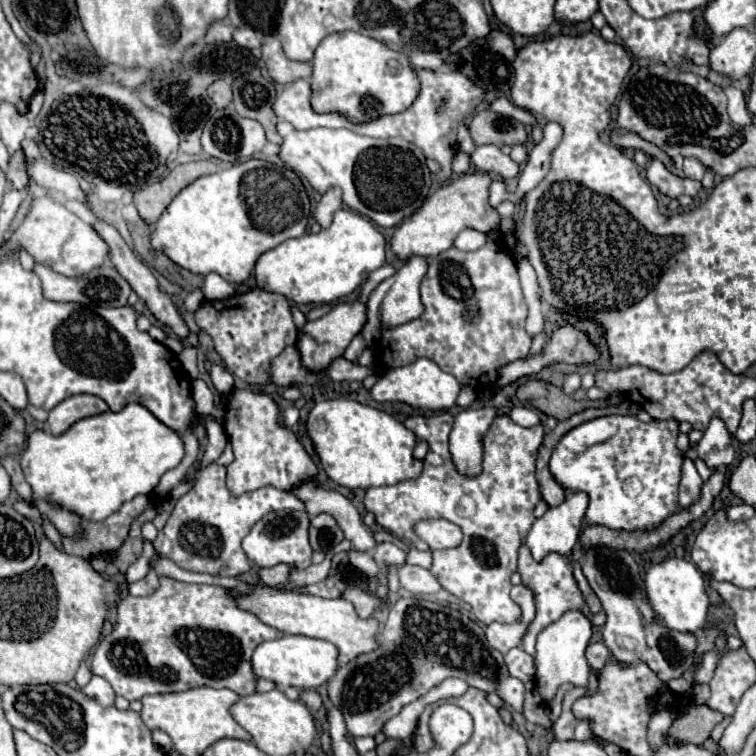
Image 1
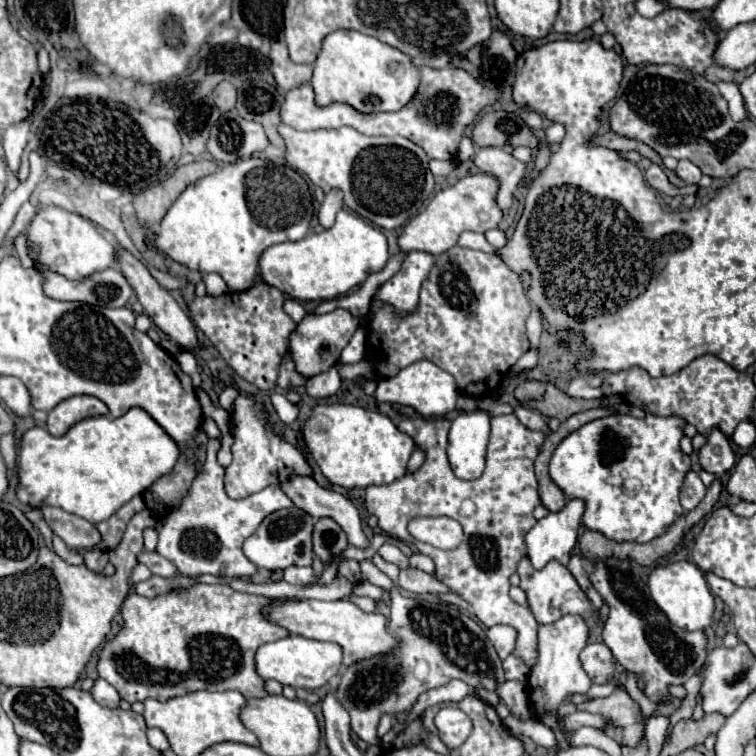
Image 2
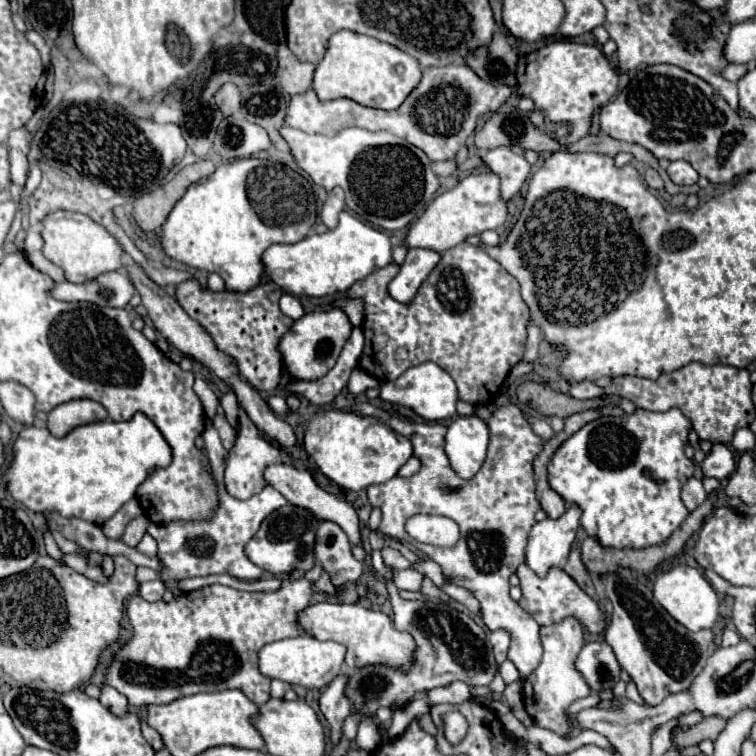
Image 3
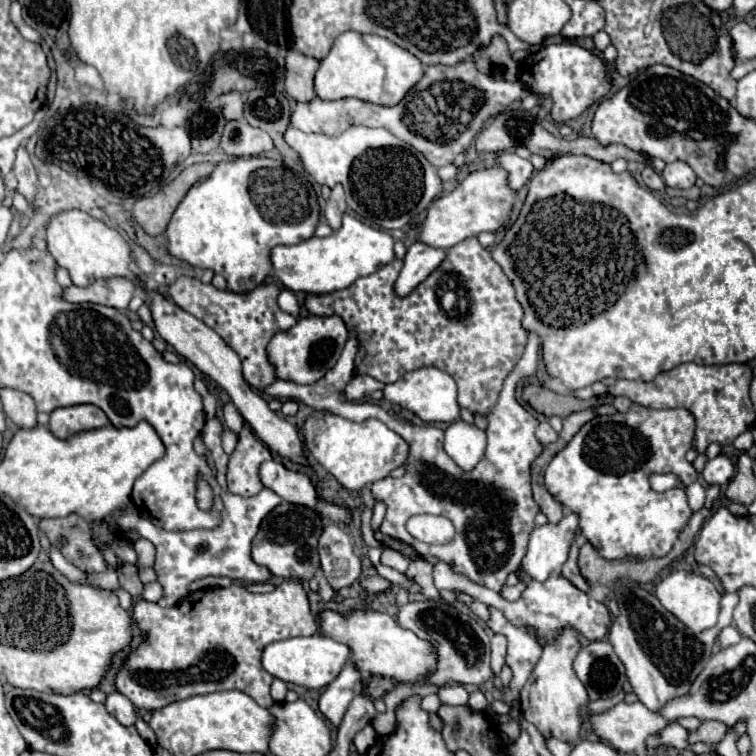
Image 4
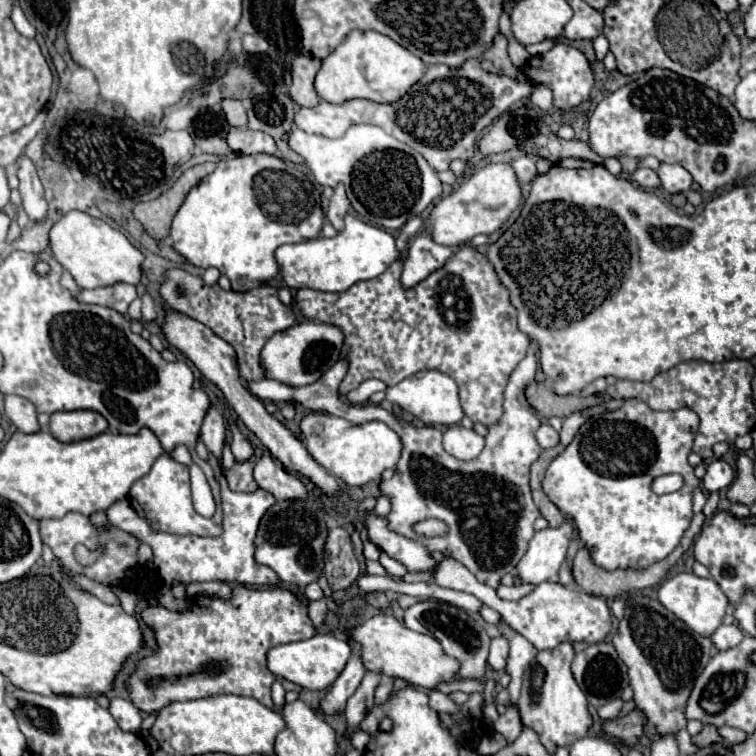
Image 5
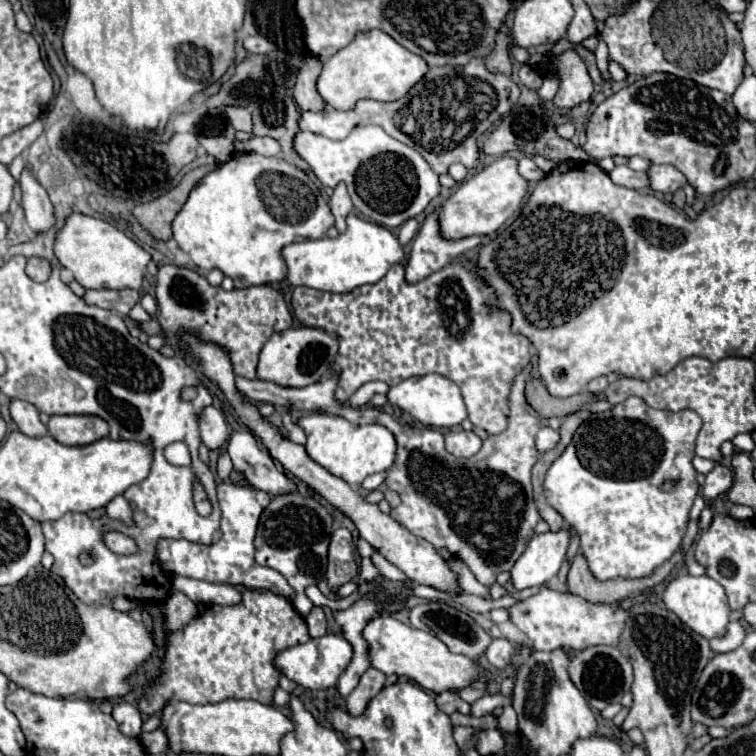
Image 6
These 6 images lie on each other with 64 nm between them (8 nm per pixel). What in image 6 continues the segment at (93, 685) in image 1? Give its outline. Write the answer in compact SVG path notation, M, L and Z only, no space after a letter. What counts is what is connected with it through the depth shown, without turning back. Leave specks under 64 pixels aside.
M120 700L120 702L114 704L112 716L118 722L120 732L124 732L126 736L140 738L140 734L142 734L142 718L140 718L140 712L138 712L136 706Z

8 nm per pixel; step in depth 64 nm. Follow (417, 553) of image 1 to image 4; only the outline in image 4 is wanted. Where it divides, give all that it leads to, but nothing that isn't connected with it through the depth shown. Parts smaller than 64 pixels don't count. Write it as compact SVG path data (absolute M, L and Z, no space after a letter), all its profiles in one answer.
M438 562L434 564L434 584L438 590L454 590L454 572L448 564Z

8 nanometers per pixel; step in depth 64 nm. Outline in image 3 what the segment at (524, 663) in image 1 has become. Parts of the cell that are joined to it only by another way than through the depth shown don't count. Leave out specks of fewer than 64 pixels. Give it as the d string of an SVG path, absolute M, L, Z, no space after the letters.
M506 660L506 662L500 666L500 674L502 674L502 678L504 678L506 684L520 680L520 672L518 672L518 668L516 668L510 660Z

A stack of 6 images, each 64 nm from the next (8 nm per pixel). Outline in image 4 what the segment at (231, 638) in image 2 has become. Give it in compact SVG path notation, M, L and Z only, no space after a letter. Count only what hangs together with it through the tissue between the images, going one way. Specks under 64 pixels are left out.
M284 580L270 594L252 594L246 592L240 584L230 588L202 588L194 594L188 594L188 598L184 598L180 604L168 608L138 600L132 608L132 620L140 630L146 632L146 638L126 656L114 684L116 690L140 710L158 710L176 700L218 690L242 690L252 700L256 700L256 704L268 708L274 702L270 698L270 684L274 678L260 664L264 646L292 636L312 636L318 630L300 580Z

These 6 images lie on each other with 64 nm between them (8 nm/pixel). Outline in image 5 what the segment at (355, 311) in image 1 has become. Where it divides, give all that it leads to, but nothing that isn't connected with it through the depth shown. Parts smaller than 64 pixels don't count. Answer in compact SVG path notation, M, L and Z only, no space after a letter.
M304 320L294 324L284 332L276 332L262 350L262 366L266 376L290 386L314 384L328 368L340 360L340 350L344 346L344 334L334 324Z

